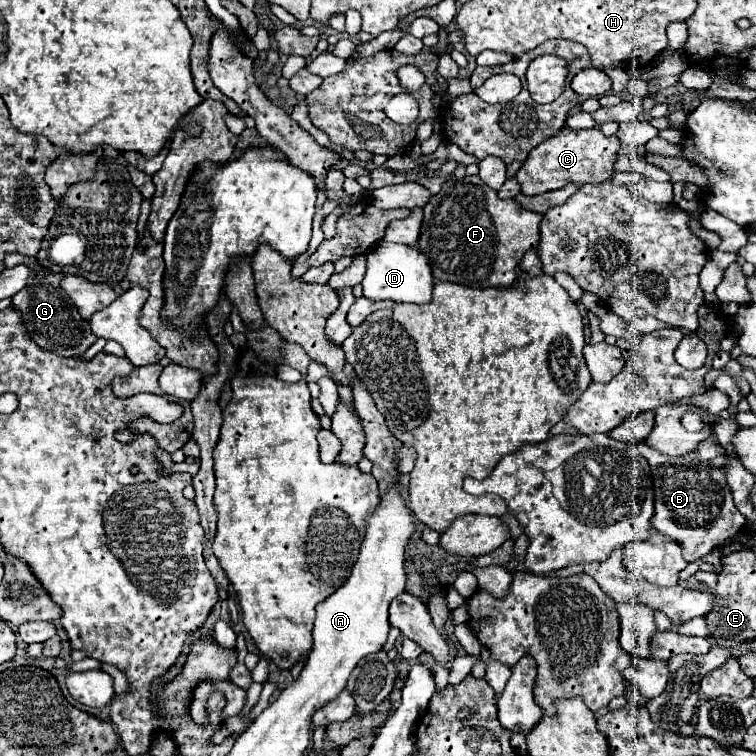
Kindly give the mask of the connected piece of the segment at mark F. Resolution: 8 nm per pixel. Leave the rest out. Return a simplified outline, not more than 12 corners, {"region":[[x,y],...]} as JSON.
{"region":[[479,177],[423,207],[435,281],[509,287],[541,215]]}

